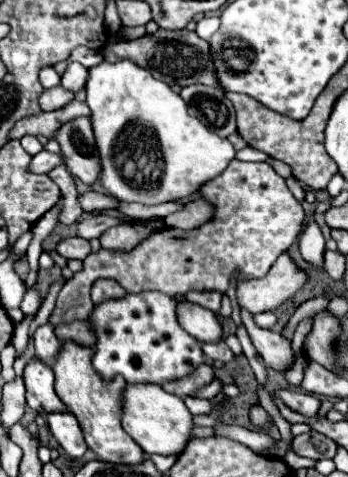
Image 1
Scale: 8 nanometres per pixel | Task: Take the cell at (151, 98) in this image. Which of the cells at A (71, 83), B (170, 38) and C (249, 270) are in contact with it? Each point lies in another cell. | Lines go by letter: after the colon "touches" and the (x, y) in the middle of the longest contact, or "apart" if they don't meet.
A: touches (87, 78)
B: touches (141, 67)
C: touches (216, 176)

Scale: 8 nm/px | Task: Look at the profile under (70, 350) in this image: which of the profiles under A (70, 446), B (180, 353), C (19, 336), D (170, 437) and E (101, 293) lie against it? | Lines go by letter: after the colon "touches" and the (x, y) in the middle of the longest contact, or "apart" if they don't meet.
A: touches (80, 427)
B: touches (100, 375)
C: apart
D: touches (122, 425)
E: apart

